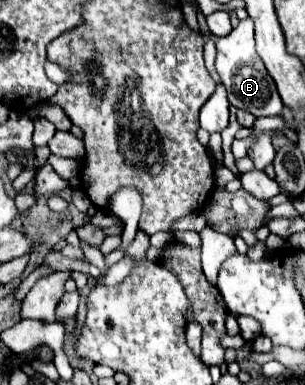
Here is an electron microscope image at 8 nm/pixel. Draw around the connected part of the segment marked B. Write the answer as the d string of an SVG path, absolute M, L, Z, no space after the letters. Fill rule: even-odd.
M244 19L238 23L238 27L232 29L230 35L219 37L211 34L210 38L218 47L218 57L216 57L216 71L228 91L228 101L238 107L244 109L248 113L252 113L254 117L272 117L272 115L280 115L284 109L284 103L276 91L276 85L272 83L272 77L268 75L268 71L264 71L264 65L256 53L254 47L254 23L252 19Z

